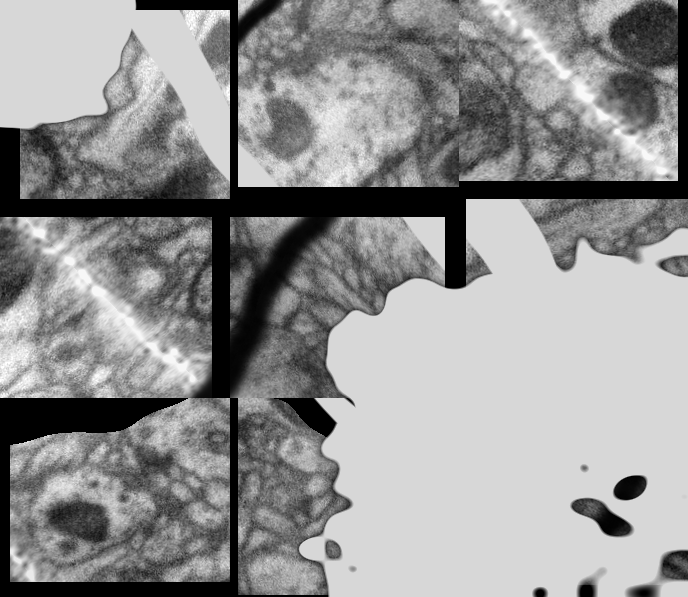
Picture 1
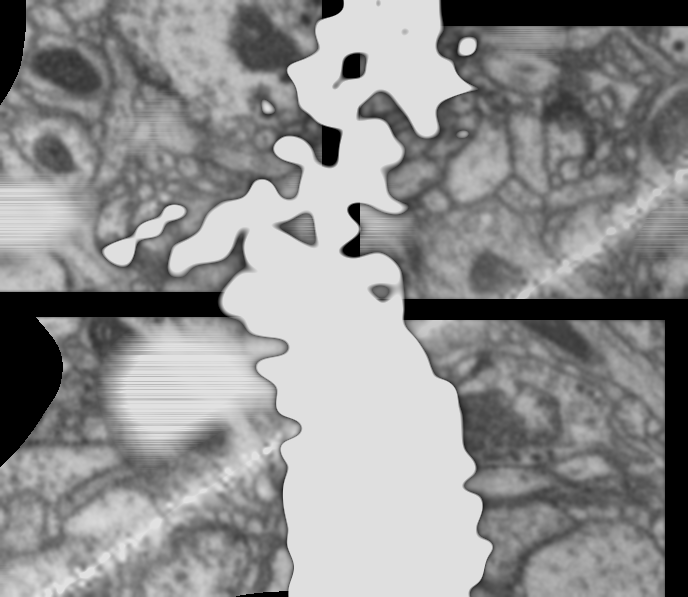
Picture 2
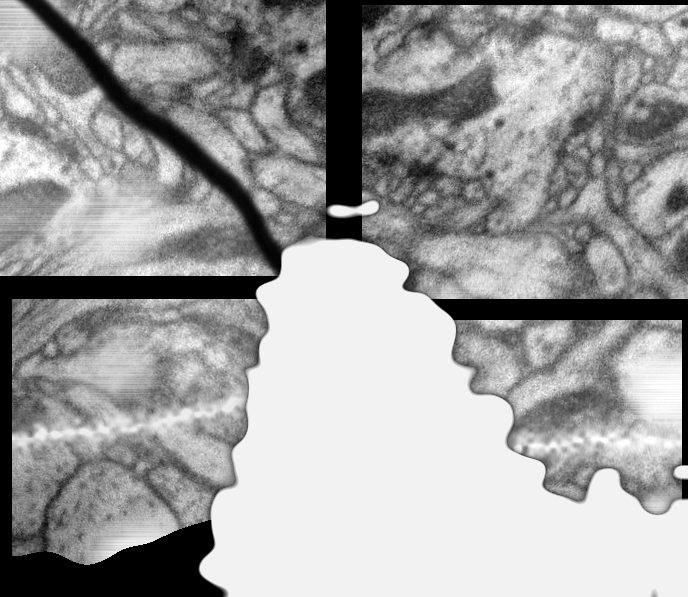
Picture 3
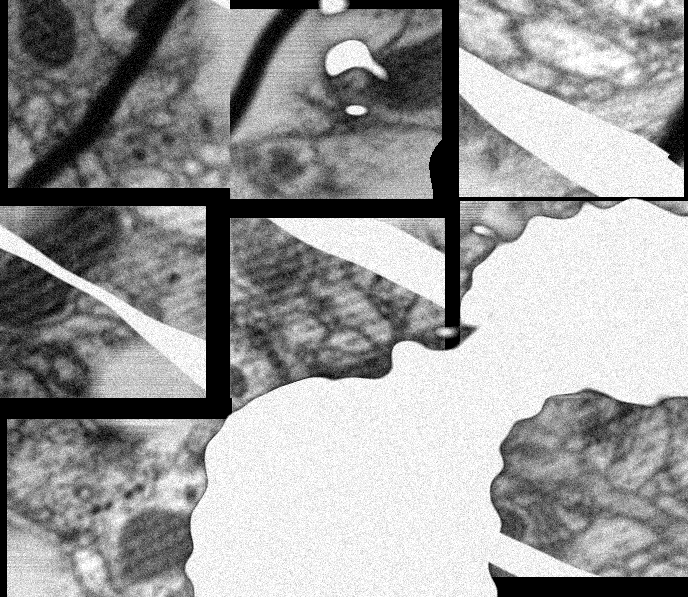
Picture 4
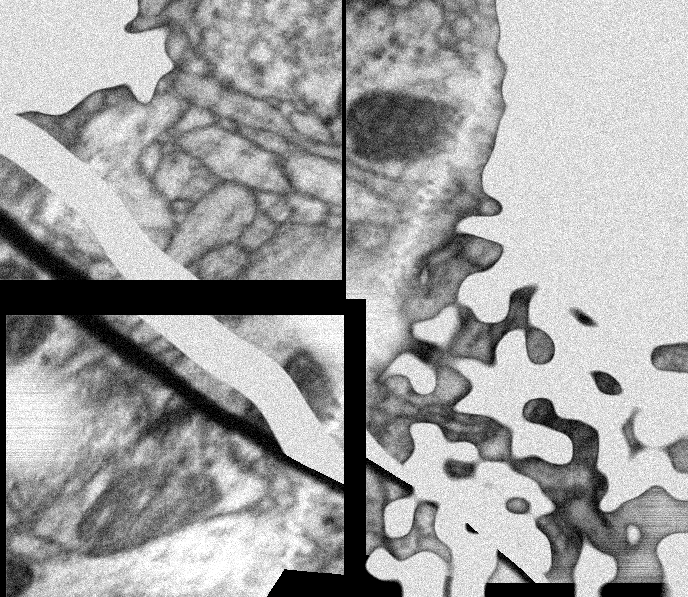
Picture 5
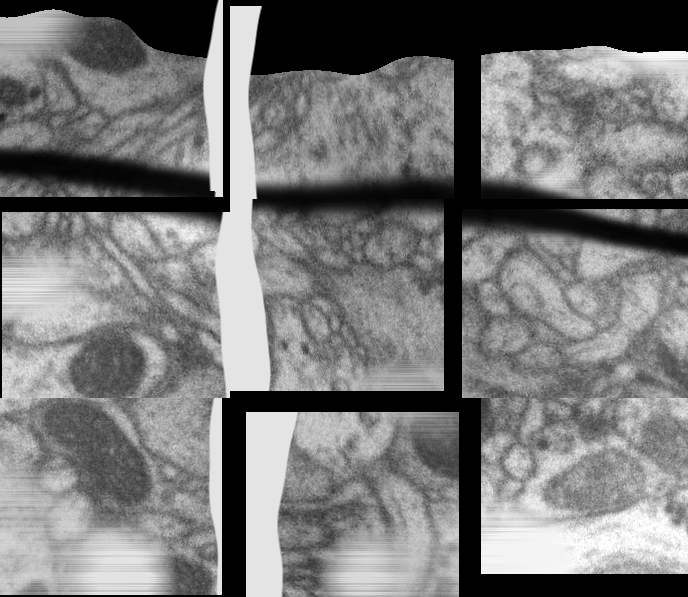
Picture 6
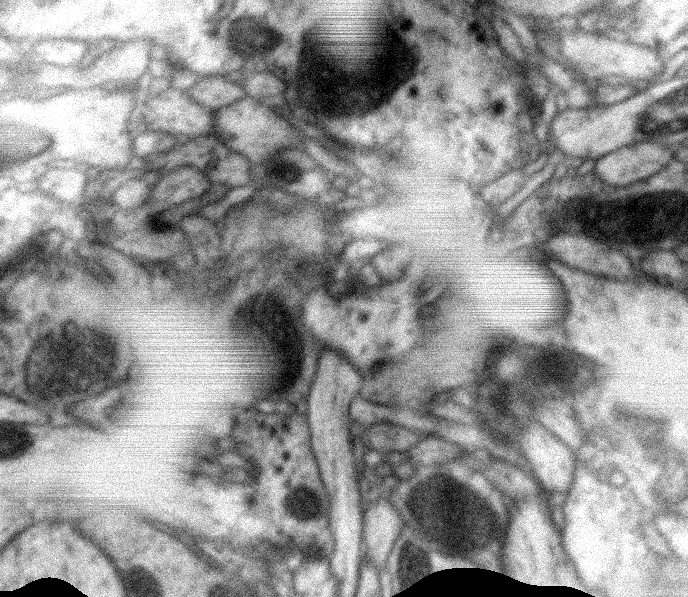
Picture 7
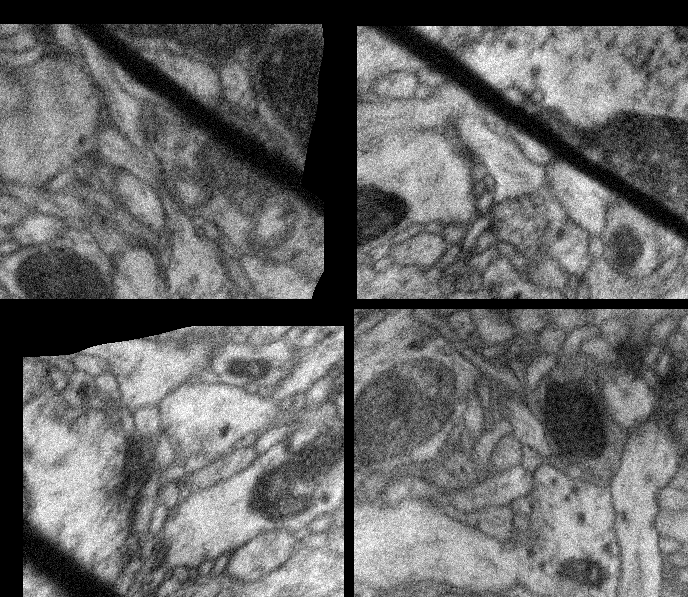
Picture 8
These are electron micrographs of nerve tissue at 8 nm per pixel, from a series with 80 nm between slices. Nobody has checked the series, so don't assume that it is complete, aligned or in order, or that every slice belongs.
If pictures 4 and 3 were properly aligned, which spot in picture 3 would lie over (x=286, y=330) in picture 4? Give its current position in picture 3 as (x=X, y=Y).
(x=92, y=135)

